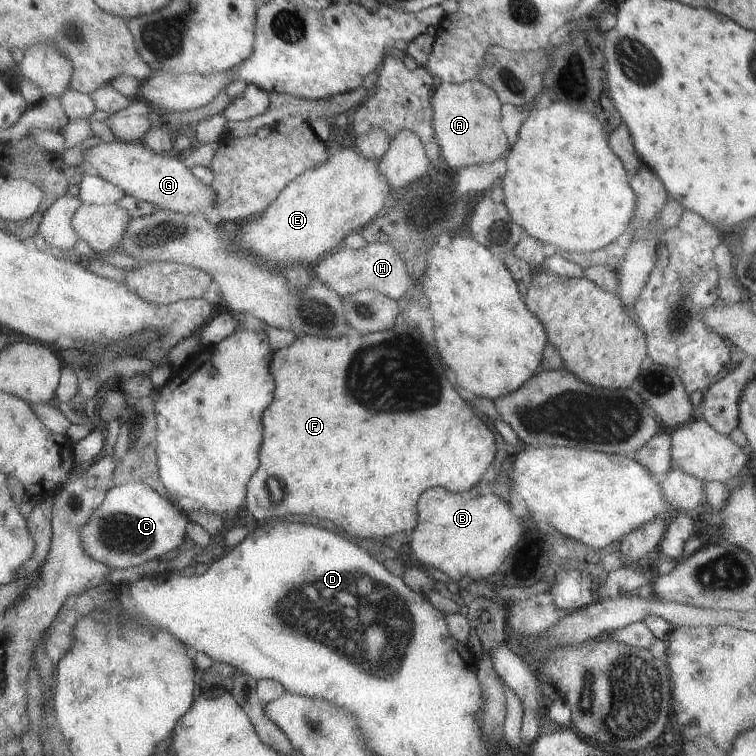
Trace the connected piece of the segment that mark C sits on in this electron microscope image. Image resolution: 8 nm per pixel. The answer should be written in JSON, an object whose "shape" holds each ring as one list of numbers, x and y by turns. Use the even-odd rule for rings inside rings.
{"shape":[[133,476,113,486,109,491,103,504,91,514,89,520,82,522,79,533,81,542,86,546,86,552,96,561,117,570,129,570,135,568,149,560,159,559,163,554,169,554,171,550,179,548,185,541,185,534,189,524,186,513,181,512,171,499,165,499,159,496,155,490,152,490,145,483,136,480]]}

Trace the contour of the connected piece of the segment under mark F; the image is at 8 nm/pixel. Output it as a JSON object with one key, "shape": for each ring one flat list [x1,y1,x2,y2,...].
{"shape":[[399,313,397,326,393,326,388,331,368,335,353,332,338,339,303,334,303,336,297,336,288,347,275,352,270,371,276,382,276,397,265,411,265,442,261,446,261,470,253,476,253,482,248,482,246,508,249,510,249,516,255,518,257,522,265,522,269,518,287,518,293,514,311,516,319,520,331,520,353,536,382,540,397,532,409,532,416,529,418,525,417,502,429,489,443,487,452,493,471,495,473,488,475,490,481,488,481,478,489,470,489,466,492,466,495,454,497,454,495,434,471,410,471,406,457,394,457,390,449,382,449,370,445,368,445,364,437,364,441,358,439,354,435,354,435,346,437,346,435,342,425,342,421,330,411,328,405,322,403,313]]}

